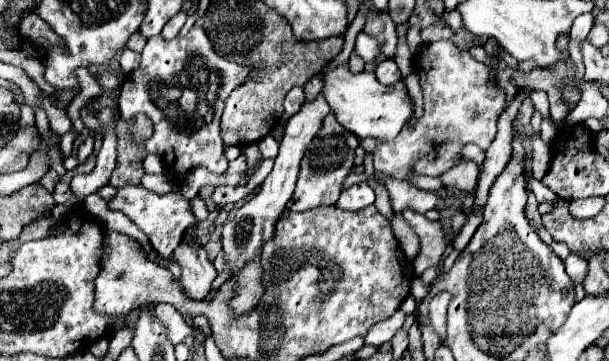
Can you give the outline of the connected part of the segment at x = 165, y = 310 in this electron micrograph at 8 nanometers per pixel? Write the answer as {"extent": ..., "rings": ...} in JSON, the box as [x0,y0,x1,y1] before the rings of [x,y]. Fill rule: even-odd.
{"extent":[156,303,194,345],"rings":[[[162,303],[162,305],[156,307],[156,313],[164,321],[164,325],[168,327],[168,335],[170,335],[170,341],[174,345],[178,345],[178,343],[182,343],[182,341],[186,341],[188,337],[194,335],[194,329],[182,319],[182,315],[172,305]]]}

